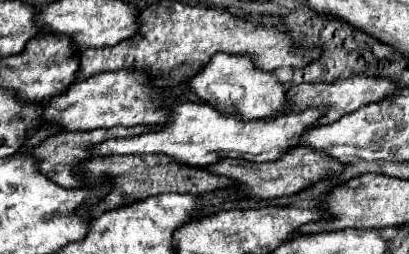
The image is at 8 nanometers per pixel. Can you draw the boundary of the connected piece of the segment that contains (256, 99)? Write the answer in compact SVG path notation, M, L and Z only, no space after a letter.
M215 53L211 61L187 81L187 87L207 105L223 115L237 115L241 121L265 119L281 113L285 107L285 85L279 83L271 73L257 69L251 61L243 57L229 57L225 53Z

